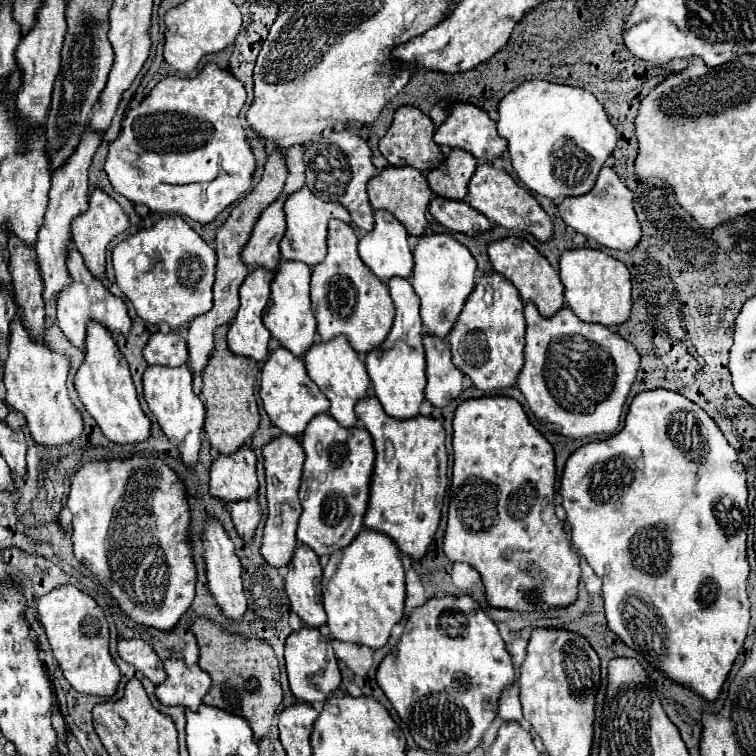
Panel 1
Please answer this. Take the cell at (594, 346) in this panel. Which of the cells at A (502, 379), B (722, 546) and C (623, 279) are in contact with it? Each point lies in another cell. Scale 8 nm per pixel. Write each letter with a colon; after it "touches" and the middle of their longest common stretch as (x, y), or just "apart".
A: touches (524, 344)
B: touches (608, 437)
C: touches (588, 322)

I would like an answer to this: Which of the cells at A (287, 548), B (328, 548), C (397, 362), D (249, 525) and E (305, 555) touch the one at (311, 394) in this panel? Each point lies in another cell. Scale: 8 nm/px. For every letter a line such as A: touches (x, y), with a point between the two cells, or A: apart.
A: touches (291, 435)
B: touches (309, 423)
C: apart
D: apart
E: apart

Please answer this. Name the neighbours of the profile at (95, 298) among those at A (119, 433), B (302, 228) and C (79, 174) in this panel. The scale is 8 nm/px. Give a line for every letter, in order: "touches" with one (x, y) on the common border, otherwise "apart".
A: touches (101, 324)
B: apart
C: touches (67, 272)

